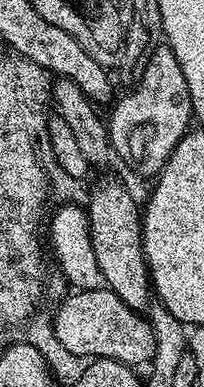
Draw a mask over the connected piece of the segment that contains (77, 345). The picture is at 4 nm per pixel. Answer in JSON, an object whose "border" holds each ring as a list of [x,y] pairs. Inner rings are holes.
{"border":[[[107,289],[76,291],[65,295],[59,307],[56,308],[54,318],[58,341],[62,341],[62,345],[66,349],[70,349],[70,353],[87,355],[92,359],[113,359],[119,363],[137,365],[136,363],[147,364],[156,348],[156,338],[148,319],[141,312],[130,309],[130,305],[126,305],[126,301],[122,301],[113,291]]]}

